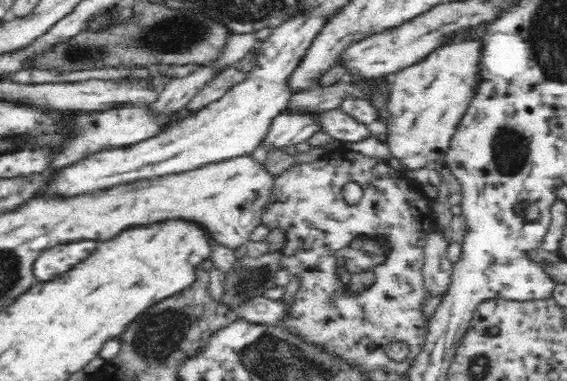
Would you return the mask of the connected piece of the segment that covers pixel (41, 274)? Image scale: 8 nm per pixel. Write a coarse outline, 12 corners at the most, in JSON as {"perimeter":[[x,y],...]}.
{"perimeter":[[70,242],[46,249],[32,266],[39,282],[88,258],[96,242]]}

